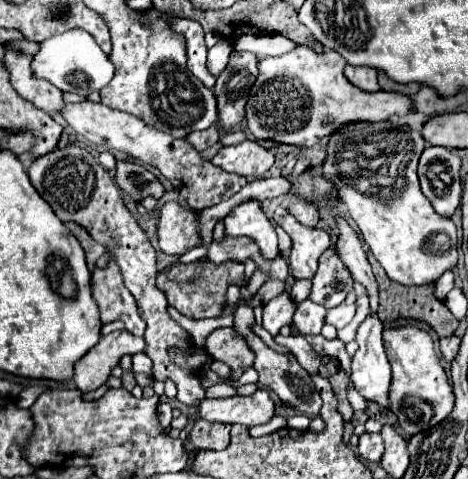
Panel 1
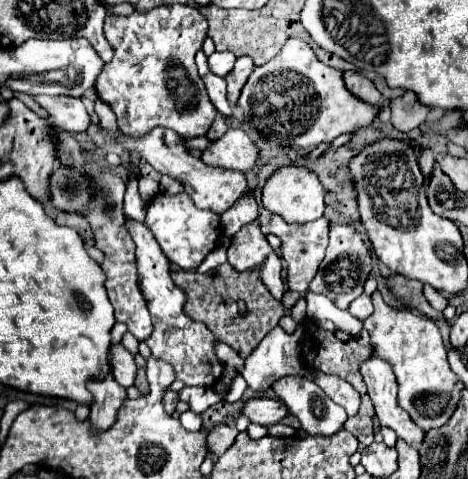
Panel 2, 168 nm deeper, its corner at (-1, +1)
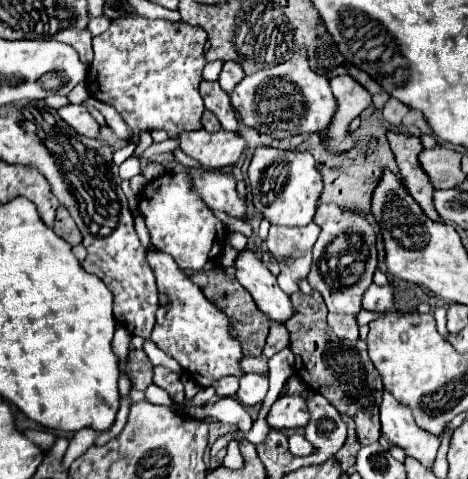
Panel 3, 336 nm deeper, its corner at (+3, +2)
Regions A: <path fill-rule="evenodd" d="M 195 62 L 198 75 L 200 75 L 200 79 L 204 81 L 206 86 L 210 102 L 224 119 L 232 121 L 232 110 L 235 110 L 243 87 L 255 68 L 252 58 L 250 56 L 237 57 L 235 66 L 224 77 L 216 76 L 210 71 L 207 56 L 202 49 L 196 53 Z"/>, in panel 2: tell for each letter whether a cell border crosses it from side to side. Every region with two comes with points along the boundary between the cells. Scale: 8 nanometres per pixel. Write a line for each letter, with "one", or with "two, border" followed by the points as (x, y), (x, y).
A: two, border (224, 77), (227, 100), (234, 107)

